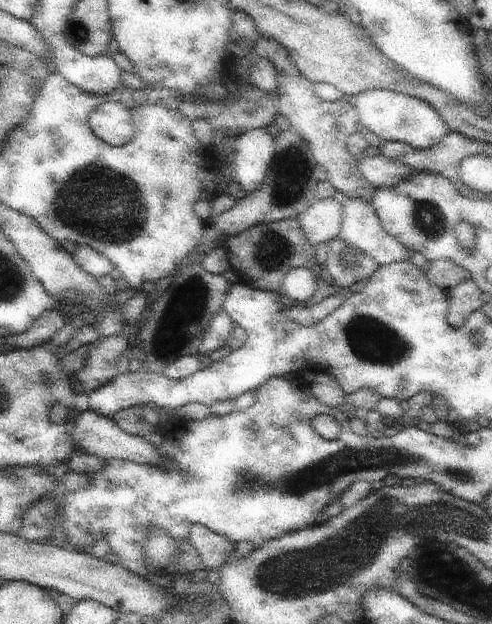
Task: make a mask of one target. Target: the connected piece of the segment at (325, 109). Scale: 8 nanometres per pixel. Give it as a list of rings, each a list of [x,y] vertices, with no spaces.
[[[262,35],[254,45],[252,56],[266,57],[276,67],[276,70],[279,72],[279,85],[276,90],[276,103],[279,112],[286,116],[291,122],[291,126],[308,141],[308,144],[312,147],[314,158],[318,161],[318,165],[322,165],[327,170],[329,181],[336,189],[344,192],[349,198],[367,198],[371,201],[372,198],[374,198],[374,194],[376,194],[377,187],[363,177],[357,165],[357,158],[347,147],[349,136],[358,131],[358,125],[361,124],[354,105],[349,103],[346,97],[333,102],[329,99],[322,99],[316,91],[314,91],[314,83],[299,71],[290,51],[275,38]]]

